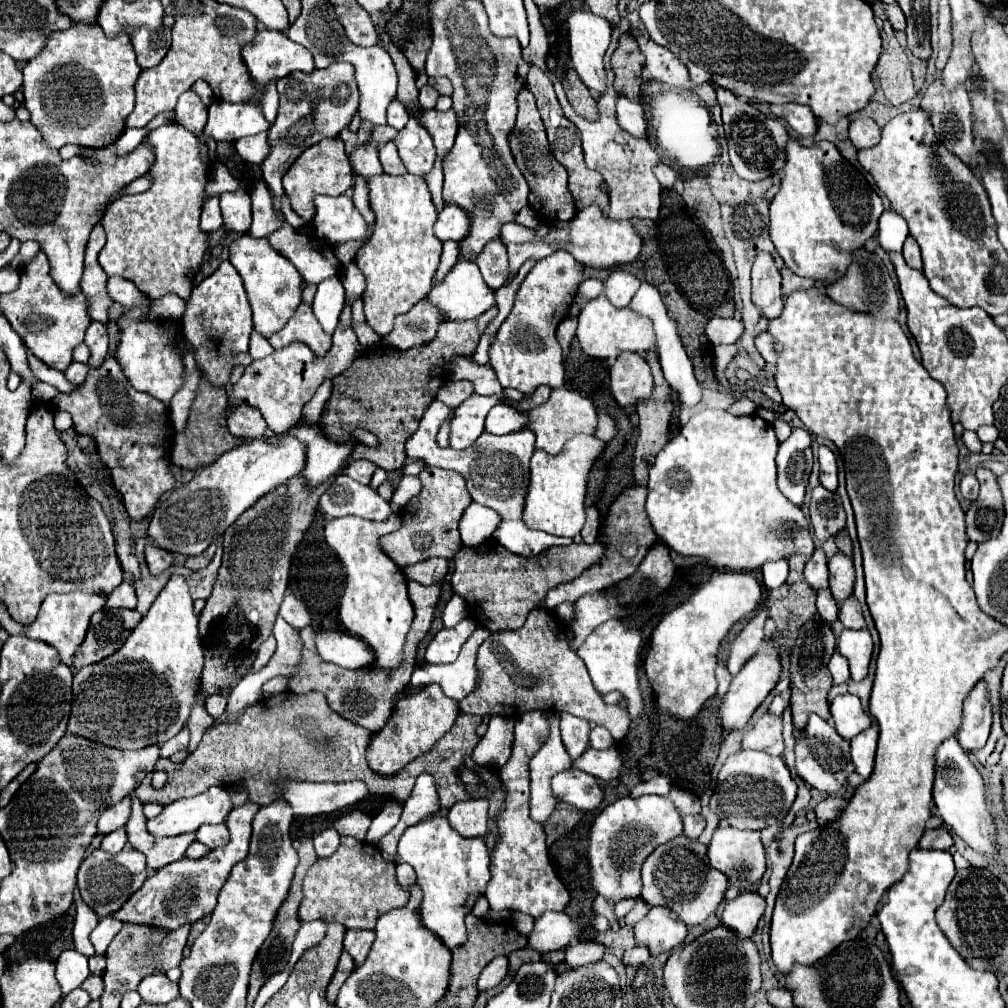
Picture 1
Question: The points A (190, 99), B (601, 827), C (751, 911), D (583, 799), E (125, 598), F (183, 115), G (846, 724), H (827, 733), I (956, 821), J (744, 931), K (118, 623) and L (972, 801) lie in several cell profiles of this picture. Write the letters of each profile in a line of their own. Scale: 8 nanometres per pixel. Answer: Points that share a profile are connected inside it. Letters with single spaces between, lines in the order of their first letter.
A F
B
C J
D
E
G
H
I L
K

